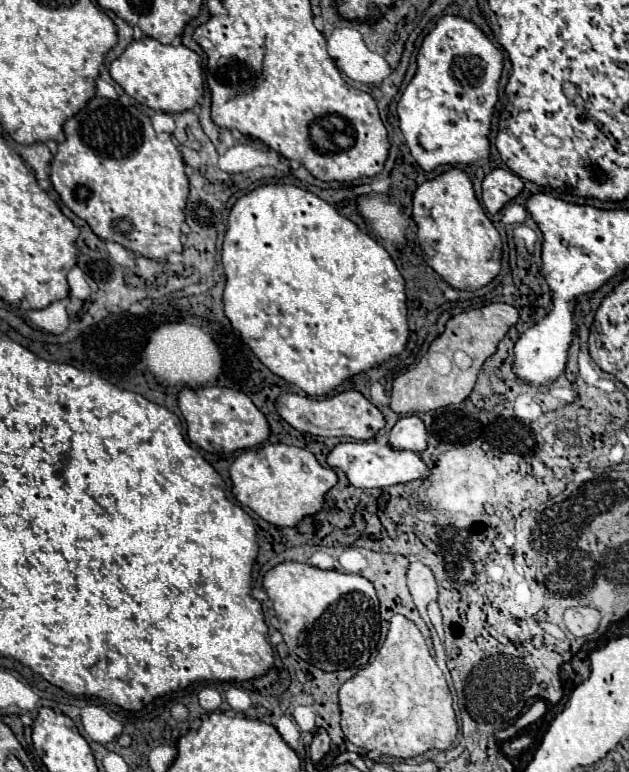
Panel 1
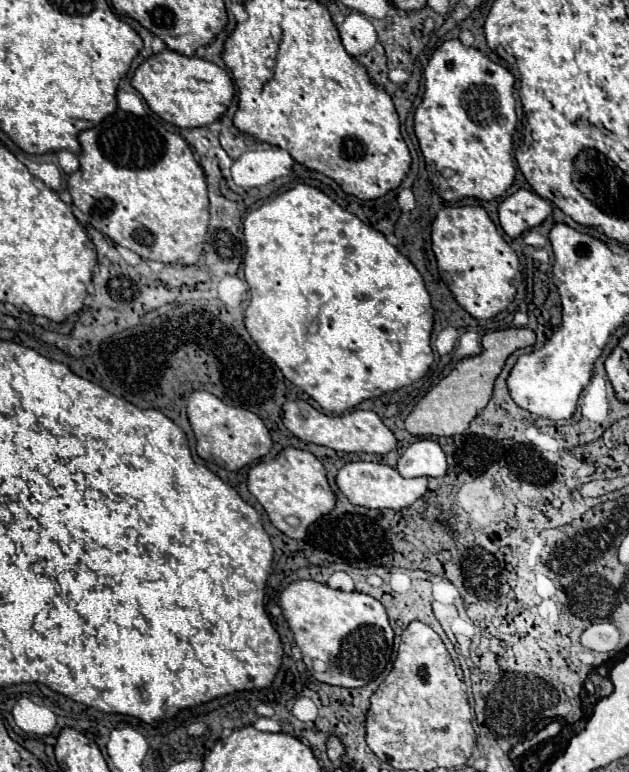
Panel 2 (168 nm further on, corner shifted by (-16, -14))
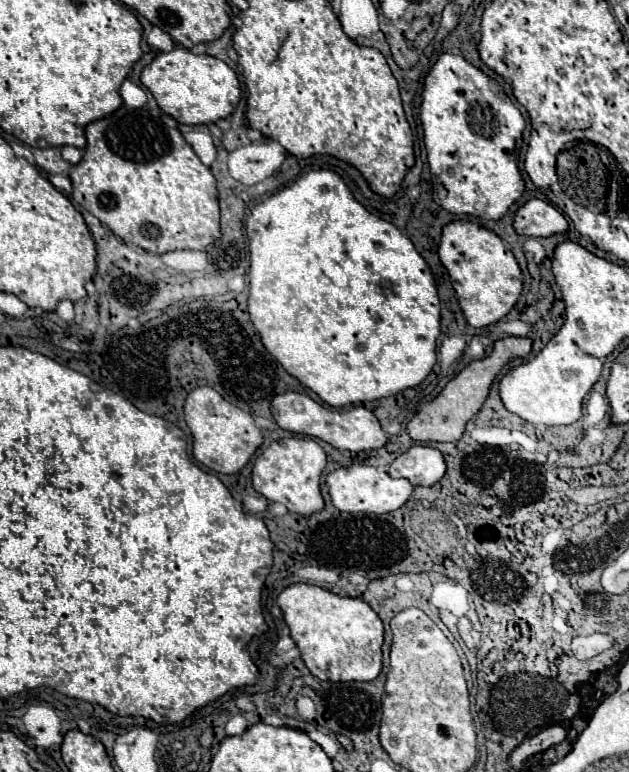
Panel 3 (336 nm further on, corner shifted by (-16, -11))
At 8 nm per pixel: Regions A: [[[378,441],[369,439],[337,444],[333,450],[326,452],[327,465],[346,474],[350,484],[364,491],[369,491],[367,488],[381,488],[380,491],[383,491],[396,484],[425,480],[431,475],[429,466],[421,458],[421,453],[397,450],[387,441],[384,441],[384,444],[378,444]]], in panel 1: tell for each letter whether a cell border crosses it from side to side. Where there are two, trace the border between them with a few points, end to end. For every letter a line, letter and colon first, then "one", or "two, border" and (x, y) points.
A: one

